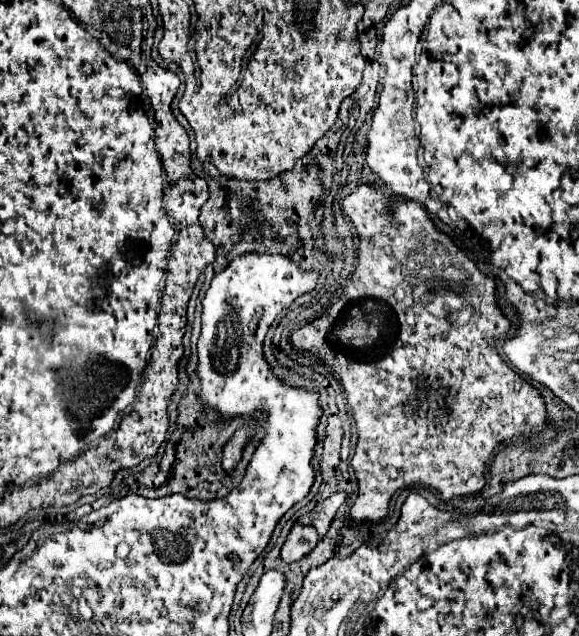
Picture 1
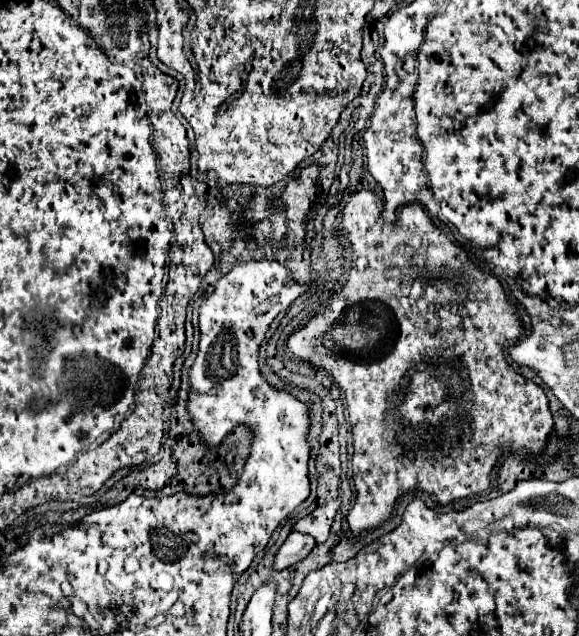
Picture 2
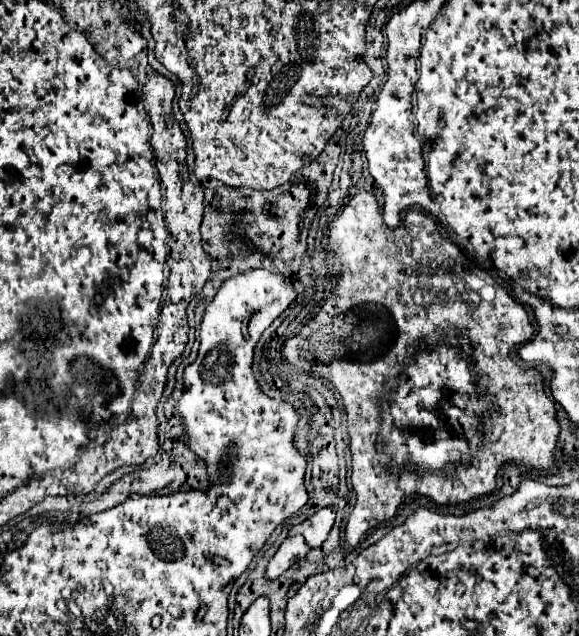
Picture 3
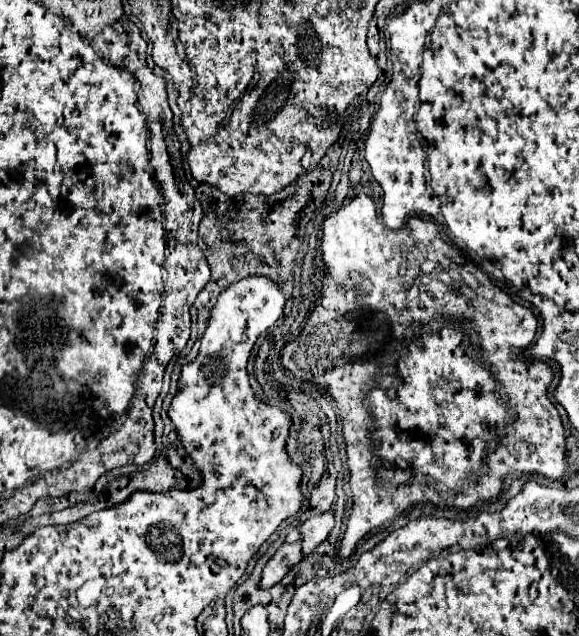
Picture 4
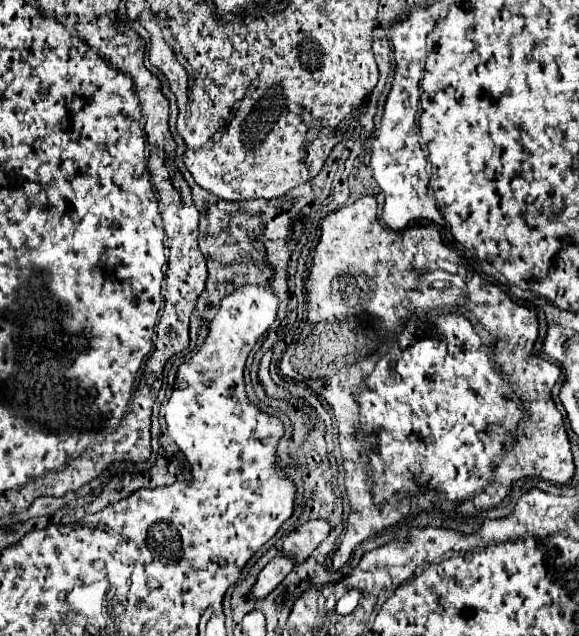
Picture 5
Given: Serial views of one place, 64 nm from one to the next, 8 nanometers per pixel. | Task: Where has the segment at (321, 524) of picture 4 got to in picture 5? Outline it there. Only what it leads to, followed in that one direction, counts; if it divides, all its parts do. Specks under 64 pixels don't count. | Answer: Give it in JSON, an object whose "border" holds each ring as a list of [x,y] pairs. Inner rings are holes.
{"border":[[[318,518],[318,520],[310,520],[306,524],[302,524],[298,530],[290,532],[288,538],[284,540],[284,552],[286,554],[294,554],[296,562],[304,562],[312,550],[322,542],[326,540],[330,534],[330,522],[324,520],[324,518]]]}

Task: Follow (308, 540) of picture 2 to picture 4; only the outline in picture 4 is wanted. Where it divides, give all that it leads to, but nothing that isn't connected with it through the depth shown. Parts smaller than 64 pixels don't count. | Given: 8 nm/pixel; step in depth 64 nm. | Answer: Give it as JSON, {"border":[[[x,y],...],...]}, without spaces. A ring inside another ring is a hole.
{"border":[[[300,540],[294,544],[282,544],[278,552],[268,560],[264,572],[262,572],[262,588],[270,588],[276,582],[282,580],[288,570],[302,560],[302,544]]]}

